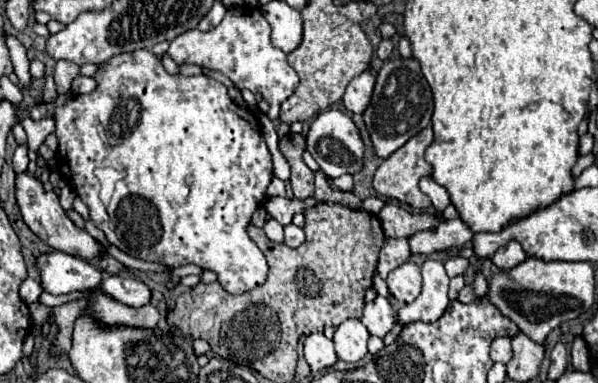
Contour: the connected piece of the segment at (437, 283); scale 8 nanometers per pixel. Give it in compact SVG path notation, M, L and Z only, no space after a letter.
M425 261L423 263L423 291L421 295L411 303L405 305L397 319L401 325L407 325L411 321L425 321L433 323L437 321L445 309L447 309L447 289L449 289L449 277L443 269L443 263L439 261Z

